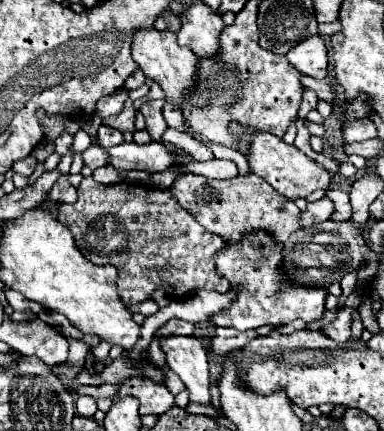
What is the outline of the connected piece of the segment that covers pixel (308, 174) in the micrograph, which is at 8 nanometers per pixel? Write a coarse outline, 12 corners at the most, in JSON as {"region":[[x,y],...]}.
{"region":[[252,134],[246,160],[282,196],[326,190],[330,174],[282,138]]}

